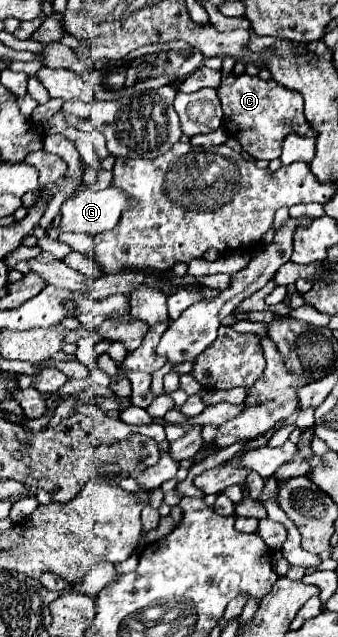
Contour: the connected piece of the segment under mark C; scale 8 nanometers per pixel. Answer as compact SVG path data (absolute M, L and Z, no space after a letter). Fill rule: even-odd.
M222 73L222 85L218 87L218 97L222 103L222 111L224 111L224 129L230 137L236 137L240 141L240 145L244 147L244 151L248 155L252 155L254 159L266 159L272 161L276 157L280 157L280 147L282 147L282 139L296 131L298 135L310 135L314 137L314 129L308 125L306 117L304 117L304 107L302 107L302 97L296 91L286 91L286 87L278 85L274 79L270 81L260 81L258 77L250 77L250 75L240 75L234 77L232 73Z

